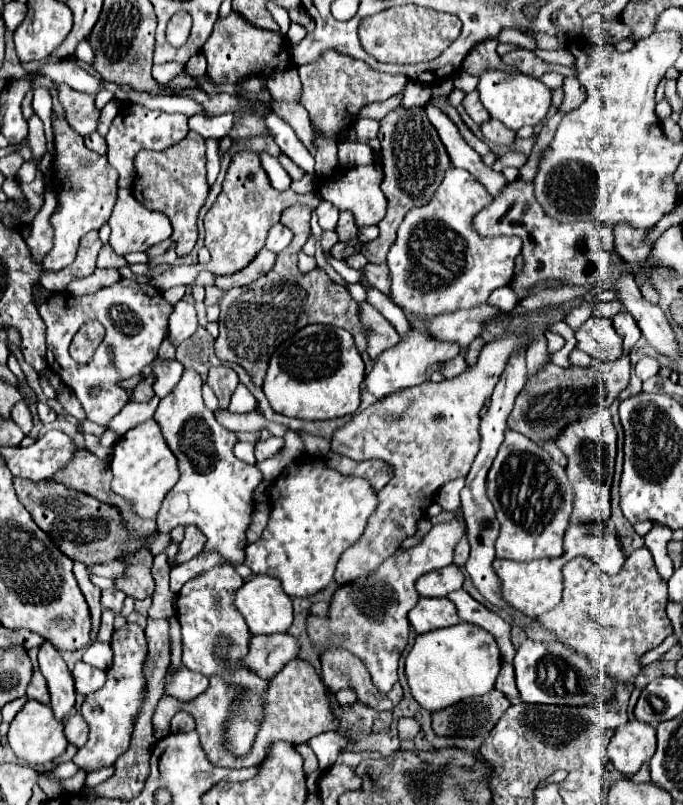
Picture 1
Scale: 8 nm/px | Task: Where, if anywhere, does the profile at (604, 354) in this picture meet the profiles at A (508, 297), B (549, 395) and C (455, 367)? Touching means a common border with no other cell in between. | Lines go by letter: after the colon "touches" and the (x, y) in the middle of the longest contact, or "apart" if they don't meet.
A: apart
B: touches (610, 360)
C: apart

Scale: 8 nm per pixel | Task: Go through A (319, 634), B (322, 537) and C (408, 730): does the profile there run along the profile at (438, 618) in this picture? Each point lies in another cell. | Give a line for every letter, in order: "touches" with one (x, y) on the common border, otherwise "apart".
A: touches (410, 610)
B: apart
C: apart

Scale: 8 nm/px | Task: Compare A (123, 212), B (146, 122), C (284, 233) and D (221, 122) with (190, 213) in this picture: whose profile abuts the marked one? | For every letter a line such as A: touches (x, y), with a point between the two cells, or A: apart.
A: touches (153, 210)
B: touches (155, 150)
C: apart
D: touches (198, 133)

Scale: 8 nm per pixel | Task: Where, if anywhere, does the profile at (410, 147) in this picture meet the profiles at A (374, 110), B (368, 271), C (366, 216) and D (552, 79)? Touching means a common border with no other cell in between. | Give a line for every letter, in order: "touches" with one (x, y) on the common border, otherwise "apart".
A: touches (389, 112)
B: touches (376, 262)
C: touches (382, 189)
D: apart

